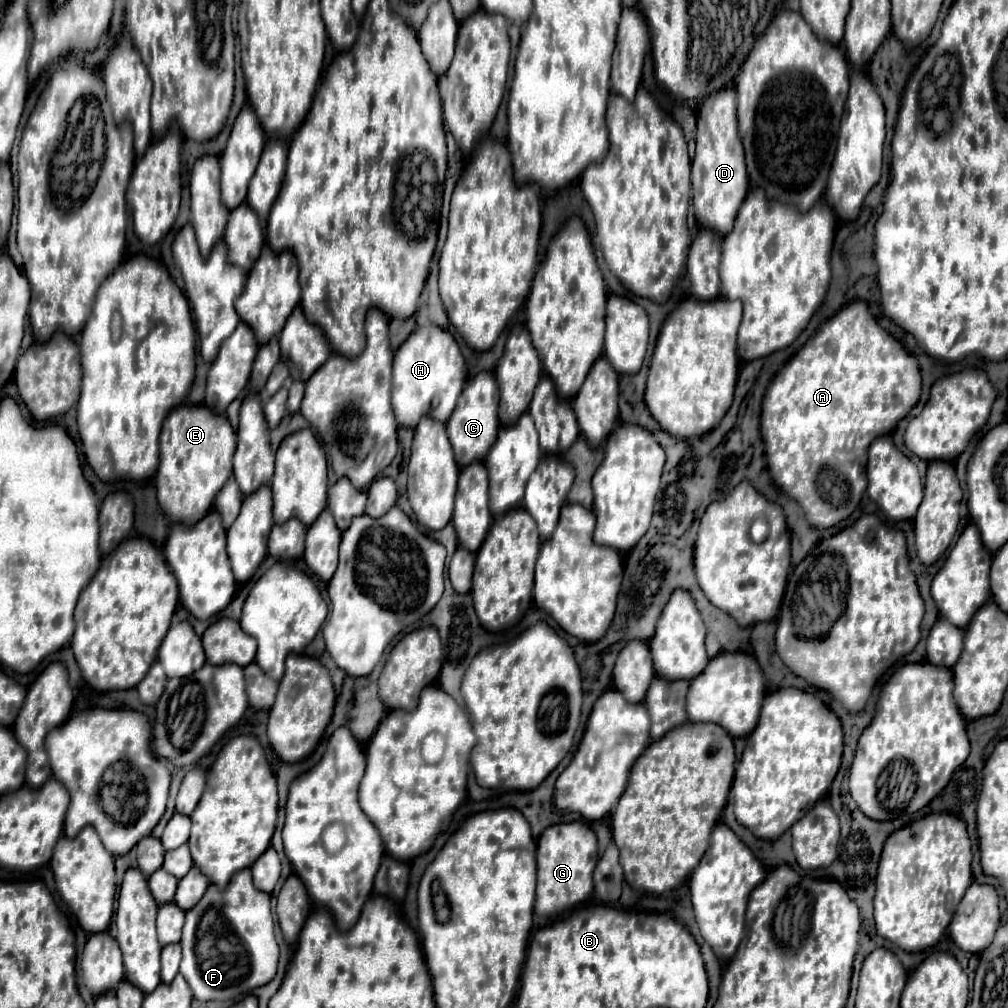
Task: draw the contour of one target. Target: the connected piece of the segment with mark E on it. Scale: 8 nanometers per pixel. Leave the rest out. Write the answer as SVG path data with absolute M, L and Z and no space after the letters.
M178 405L164 419L160 463L156 469L158 503L174 523L192 523L212 507L216 493L232 475L236 435L226 415L206 405Z

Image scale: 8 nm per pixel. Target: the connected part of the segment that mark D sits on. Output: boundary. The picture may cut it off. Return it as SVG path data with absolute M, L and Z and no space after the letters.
M726 85L710 93L698 111L696 155L692 161L692 201L698 223L702 227L716 227L720 235L732 231L736 211L740 209L748 187L750 181L744 163L744 147L740 143L736 123L736 89Z

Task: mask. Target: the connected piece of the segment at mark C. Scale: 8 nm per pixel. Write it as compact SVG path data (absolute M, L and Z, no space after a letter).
M482 371L474 377L470 377L460 393L458 405L454 407L450 419L446 421L448 429L448 439L454 447L456 463L460 467L466 467L472 461L482 461L484 455L488 453L488 447L492 447L498 431L498 387L496 379L490 371Z

